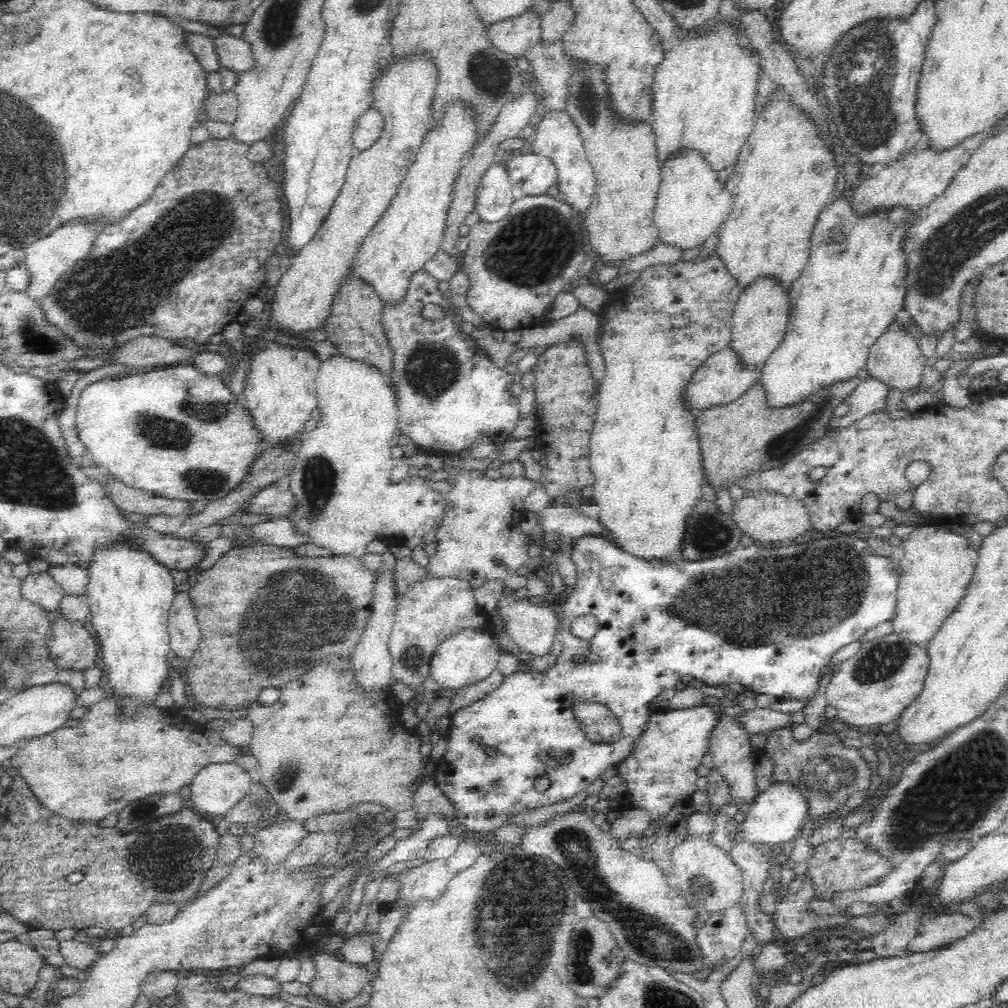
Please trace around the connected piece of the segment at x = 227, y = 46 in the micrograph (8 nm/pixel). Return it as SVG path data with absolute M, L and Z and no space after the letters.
M223 33L213 41L216 43L220 66L239 74L248 73L254 68L254 53L250 43L242 37Z

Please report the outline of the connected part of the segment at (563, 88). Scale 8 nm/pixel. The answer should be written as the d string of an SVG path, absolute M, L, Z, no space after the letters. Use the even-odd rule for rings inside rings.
M541 38L524 56L532 65L532 74L544 95L546 107L565 110L571 64L564 54L564 41L546 41Z

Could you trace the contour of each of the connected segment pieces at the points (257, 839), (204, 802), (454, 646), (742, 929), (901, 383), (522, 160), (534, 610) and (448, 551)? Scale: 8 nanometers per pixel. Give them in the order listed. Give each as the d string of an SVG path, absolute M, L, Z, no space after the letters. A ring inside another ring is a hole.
M294 819L260 825L254 834L251 853L265 862L277 863L286 858L291 850L307 835L301 822Z
M235 762L212 763L201 768L189 784L191 797L188 805L196 812L206 813L209 819L215 821L240 802L250 792L252 784L250 773Z
M463 628L448 635L431 654L429 662L430 678L434 679L440 688L458 690L470 684L476 684L480 680L484 680L497 669L500 656L501 644L500 640L493 636L488 630Z
M738 902L722 909L716 909L710 914L709 918L704 922L704 925L698 930L698 938L696 938L696 941L700 943L704 957L708 958L709 962L716 963L720 966L738 955L747 929L746 913L744 913L742 905Z
M897 322L892 323L889 330L869 350L865 364L869 376L886 383L890 389L918 392L922 386L922 372L927 359L918 347L920 338L918 335L904 335Z
M536 153L518 154L507 164L510 183L524 196L542 196L556 186L558 169L552 159Z
M507 591L498 600L498 606L494 610L504 622L503 640L515 651L524 651L536 657L542 656L549 652L554 640L558 638L560 622L549 606L537 606L528 599L518 600Z
M460 469L456 476L450 478L454 486L445 494L444 517L436 530L436 552L429 558L426 567L432 577L456 577L461 579L482 578L488 580L504 580L508 576L518 574L522 566L530 561L526 535L518 528L524 514L524 499L537 487L537 483L528 478L489 479L475 474L476 470Z

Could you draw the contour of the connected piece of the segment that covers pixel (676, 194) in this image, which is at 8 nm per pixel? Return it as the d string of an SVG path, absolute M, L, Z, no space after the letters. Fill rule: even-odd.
M684 147L678 149L677 151L672 151L664 159L664 162L661 164L660 180L658 185L658 194L656 198L656 207L655 207L655 216L654 216L655 226L659 229L658 242L674 245L677 246L678 248L681 248L682 250L692 249L704 244L704 242L710 236L718 234L720 224L724 222L726 216L728 216L728 214L730 214L730 210L732 210L732 204L733 202L731 200L731 195L725 191L724 184L718 182L718 173L714 169L712 169L712 165L710 165L710 163L708 163L708 161L704 159L702 151L696 149L688 149Z

